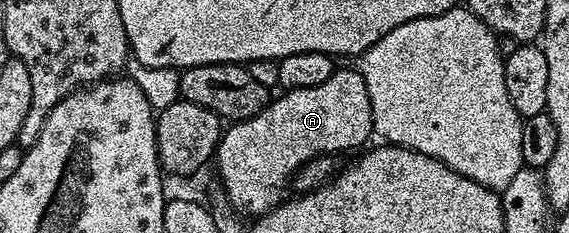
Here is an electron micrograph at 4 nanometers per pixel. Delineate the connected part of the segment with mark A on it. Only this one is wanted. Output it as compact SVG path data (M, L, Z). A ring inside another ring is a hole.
M338 68L332 76L328 76L328 80L324 80L324 84L316 84L312 88L296 88L279 95L263 110L256 112L256 116L227 125L218 142L216 174L226 190L228 200L242 216L261 216L267 214L273 206L279 206L284 200L282 189L285 188L286 181L289 178L291 181L308 160L319 158L322 154L341 156L345 150L357 151L365 147L365 142L374 134L372 104L368 100L368 88L364 88L361 69Z

